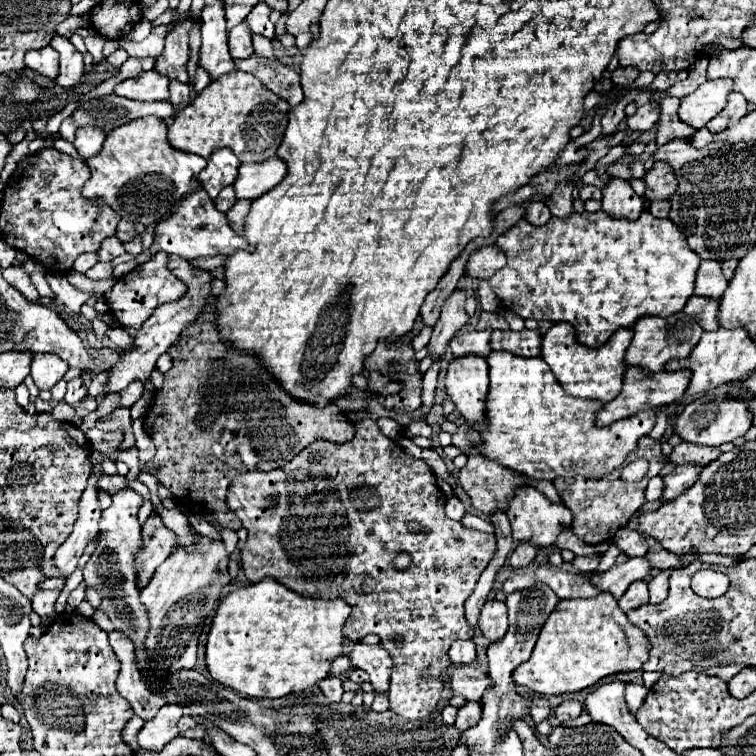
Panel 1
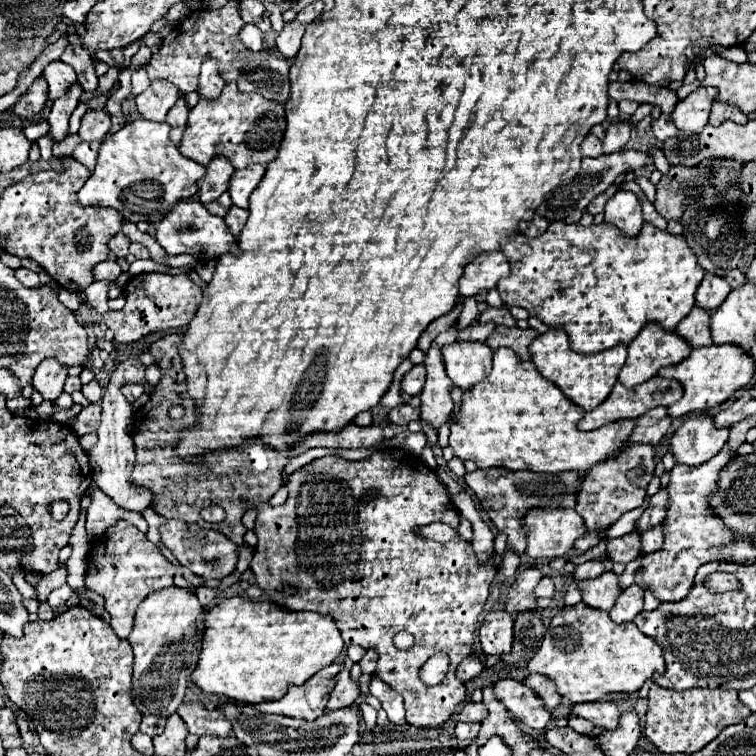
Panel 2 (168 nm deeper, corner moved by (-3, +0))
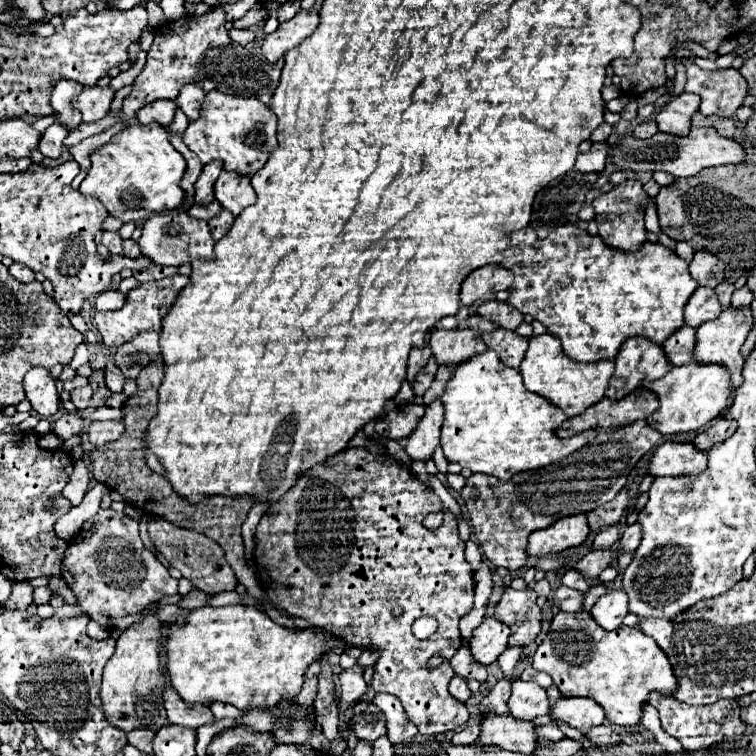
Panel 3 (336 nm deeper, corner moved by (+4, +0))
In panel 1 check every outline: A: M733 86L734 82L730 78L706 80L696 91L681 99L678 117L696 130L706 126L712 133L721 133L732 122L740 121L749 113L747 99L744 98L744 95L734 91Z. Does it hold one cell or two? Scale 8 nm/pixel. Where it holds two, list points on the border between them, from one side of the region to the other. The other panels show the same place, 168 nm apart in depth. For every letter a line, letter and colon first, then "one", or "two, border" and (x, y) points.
A: two, border (733, 90), (726, 97), (723, 107), (706, 125)

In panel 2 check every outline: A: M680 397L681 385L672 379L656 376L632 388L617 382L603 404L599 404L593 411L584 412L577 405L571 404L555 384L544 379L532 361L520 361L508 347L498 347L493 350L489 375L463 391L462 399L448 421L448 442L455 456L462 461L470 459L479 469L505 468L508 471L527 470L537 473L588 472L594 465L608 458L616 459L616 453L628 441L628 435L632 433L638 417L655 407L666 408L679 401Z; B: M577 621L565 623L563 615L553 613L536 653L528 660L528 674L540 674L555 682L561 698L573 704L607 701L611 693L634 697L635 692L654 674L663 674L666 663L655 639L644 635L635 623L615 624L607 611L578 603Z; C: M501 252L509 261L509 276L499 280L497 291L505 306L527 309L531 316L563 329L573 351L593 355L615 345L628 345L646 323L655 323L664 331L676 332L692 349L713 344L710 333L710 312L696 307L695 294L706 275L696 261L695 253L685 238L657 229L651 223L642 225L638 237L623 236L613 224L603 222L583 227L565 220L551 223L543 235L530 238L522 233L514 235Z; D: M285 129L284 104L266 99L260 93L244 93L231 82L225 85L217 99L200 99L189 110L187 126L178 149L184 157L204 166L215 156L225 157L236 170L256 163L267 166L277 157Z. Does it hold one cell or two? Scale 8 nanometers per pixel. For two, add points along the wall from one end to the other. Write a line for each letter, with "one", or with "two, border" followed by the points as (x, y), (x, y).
A: two, border (585, 412), (576, 422), (576, 426), (581, 430), (592, 430), (616, 420), (635, 420)
B: one
C: two, border (695, 306), (676, 325), (676, 331)
D: one

